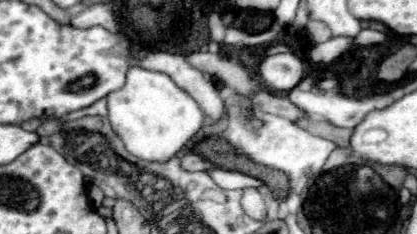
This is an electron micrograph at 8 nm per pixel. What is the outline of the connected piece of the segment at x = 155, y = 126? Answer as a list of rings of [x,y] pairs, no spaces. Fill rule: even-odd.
[[[131,66],[125,86],[107,96],[107,110],[113,132],[123,140],[127,152],[141,160],[167,162],[203,128],[199,104],[169,76],[141,66]]]

